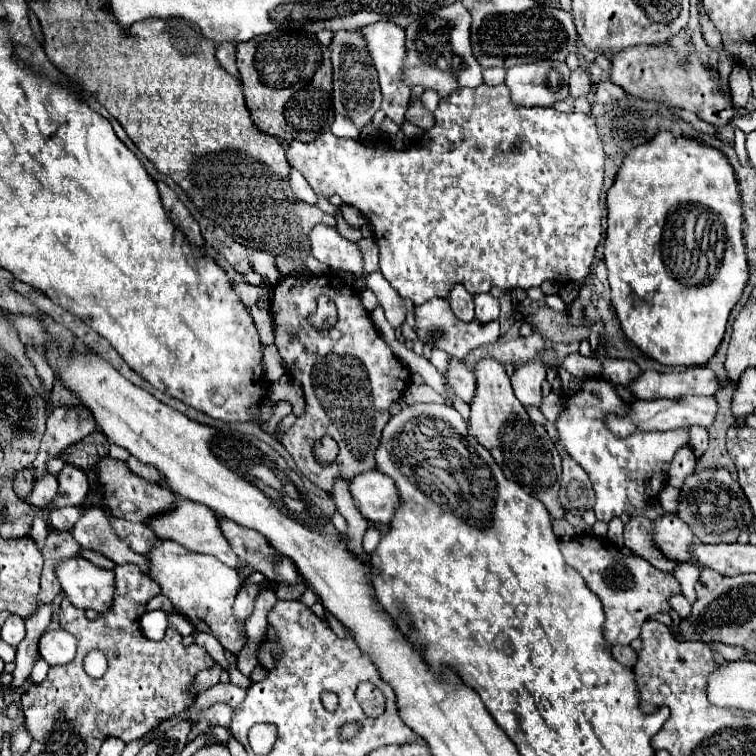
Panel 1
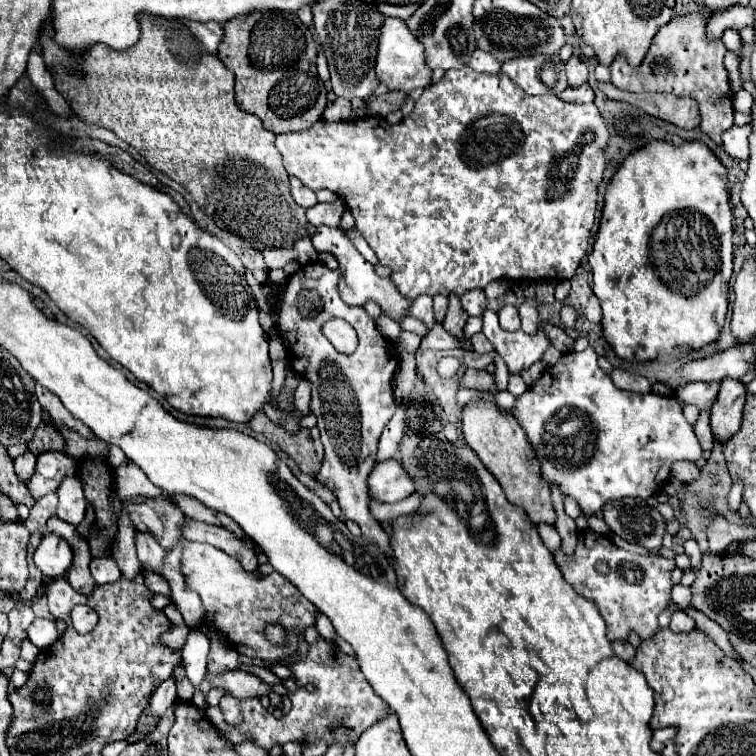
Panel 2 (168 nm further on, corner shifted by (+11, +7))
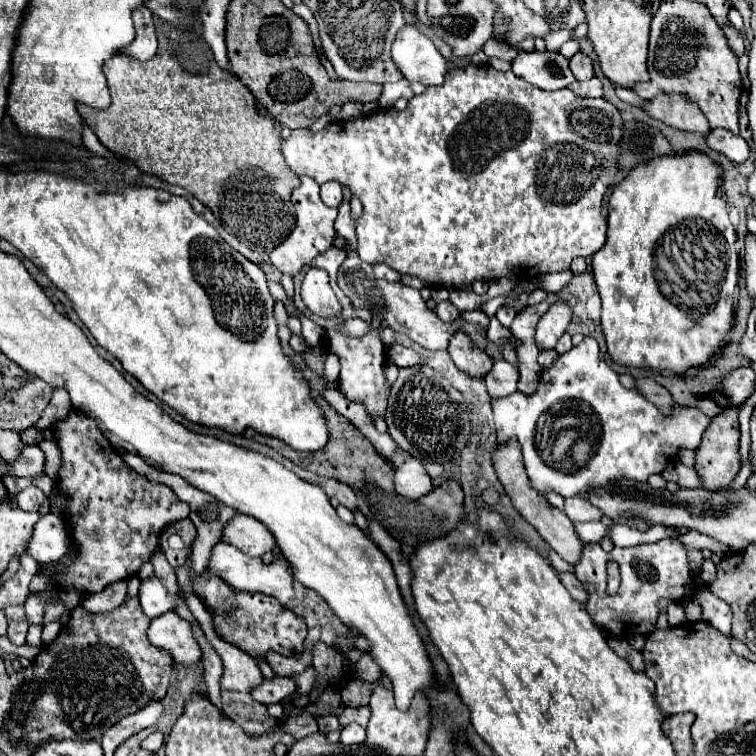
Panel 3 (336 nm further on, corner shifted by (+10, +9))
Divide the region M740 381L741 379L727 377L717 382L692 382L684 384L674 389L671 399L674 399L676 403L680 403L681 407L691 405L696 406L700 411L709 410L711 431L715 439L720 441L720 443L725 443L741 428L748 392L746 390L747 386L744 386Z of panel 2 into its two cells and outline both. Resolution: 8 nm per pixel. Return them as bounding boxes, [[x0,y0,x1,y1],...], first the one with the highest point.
[[710,378,747,443],[671,381,720,411]]

